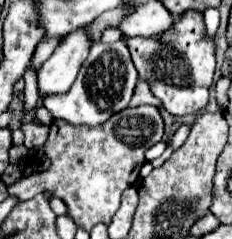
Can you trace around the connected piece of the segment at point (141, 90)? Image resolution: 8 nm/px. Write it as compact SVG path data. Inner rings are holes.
M139 80L137 86L135 86L135 92L133 92L133 98L131 98L131 106L141 106L141 104L153 104L153 106L161 106L161 102L151 94L147 82Z

